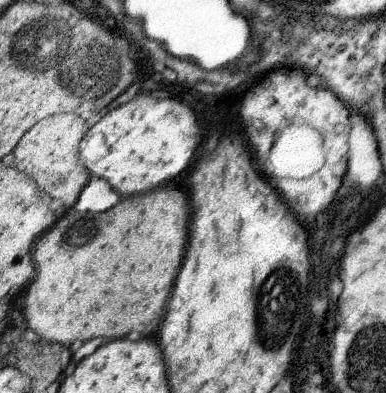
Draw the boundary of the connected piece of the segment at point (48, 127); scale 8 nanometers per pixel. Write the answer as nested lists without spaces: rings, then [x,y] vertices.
[[[76,114],[46,117],[32,126],[12,151],[14,168],[35,180],[44,192],[48,192],[48,196],[62,200],[65,209],[71,209],[88,184],[89,170],[86,170],[79,152],[80,140],[86,138],[88,131],[85,118]]]

